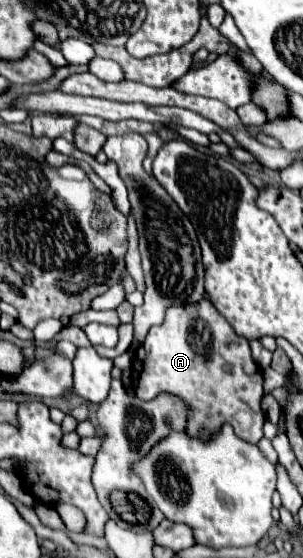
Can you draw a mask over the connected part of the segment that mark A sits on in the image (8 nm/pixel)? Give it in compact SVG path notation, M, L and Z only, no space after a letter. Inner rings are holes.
M211 301L167 307L165 321L159 327L151 327L143 345L137 349L131 379L139 399L151 401L161 393L181 397L191 409L185 425L189 437L209 441L225 423L229 423L243 441L259 443L263 437L261 369L251 357L247 339L233 333L233 327ZM189 323L199 323L191 337Z

